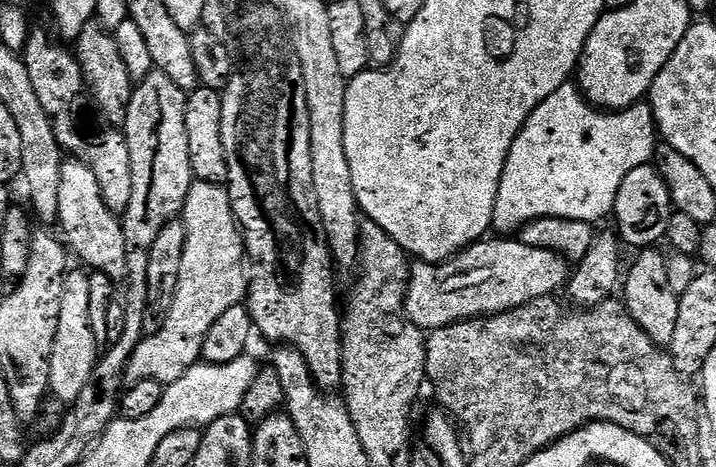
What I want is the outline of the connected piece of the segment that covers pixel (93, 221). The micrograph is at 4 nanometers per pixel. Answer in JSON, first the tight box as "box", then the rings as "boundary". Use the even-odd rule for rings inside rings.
{"box":[58,158,128,282],"boundary":[[[68,158],[61,163],[60,181],[58,182],[58,225],[64,231],[63,239],[67,247],[71,249],[84,265],[92,272],[106,274],[113,282],[124,282],[128,279],[128,267],[126,266],[126,238],[121,217],[102,202],[102,190],[98,190],[98,178],[94,178],[94,170],[86,166],[82,161]]]}

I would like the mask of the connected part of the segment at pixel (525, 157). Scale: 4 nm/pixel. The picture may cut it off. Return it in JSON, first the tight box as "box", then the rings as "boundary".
{"box":[492,83,658,234],"boundary":[[[575,83],[558,86],[558,90],[526,118],[518,138],[514,138],[514,146],[510,146],[494,206],[492,228],[500,234],[516,234],[525,224],[542,218],[581,220],[590,225],[607,216],[609,219],[616,207],[622,178],[626,178],[630,170],[638,170],[638,166],[652,164],[657,147],[658,133],[651,104],[641,102],[621,112],[610,112],[590,104]]]}

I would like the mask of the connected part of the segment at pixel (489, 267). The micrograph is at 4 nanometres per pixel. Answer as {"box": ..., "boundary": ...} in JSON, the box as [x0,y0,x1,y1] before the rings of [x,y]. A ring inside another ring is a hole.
{"box":[404,238,570,333],"boundary":[[[485,238],[476,241],[463,252],[445,260],[443,264],[416,262],[408,273],[408,293],[404,299],[404,314],[414,326],[424,329],[425,333],[456,324],[459,320],[475,320],[477,316],[496,316],[499,312],[514,310],[534,298],[550,296],[567,285],[570,264],[565,257],[551,252],[549,248],[526,246],[518,238]]]}

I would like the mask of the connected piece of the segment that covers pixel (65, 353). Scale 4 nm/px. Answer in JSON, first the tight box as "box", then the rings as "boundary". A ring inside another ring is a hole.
{"box":[50,271,98,406],"boundary":[[[69,271],[62,286],[62,306],[58,309],[58,332],[54,334],[54,350],[50,354],[51,395],[59,398],[65,406],[71,406],[82,394],[86,382],[98,359],[98,345],[94,330],[90,326],[90,282],[89,273]]]}

